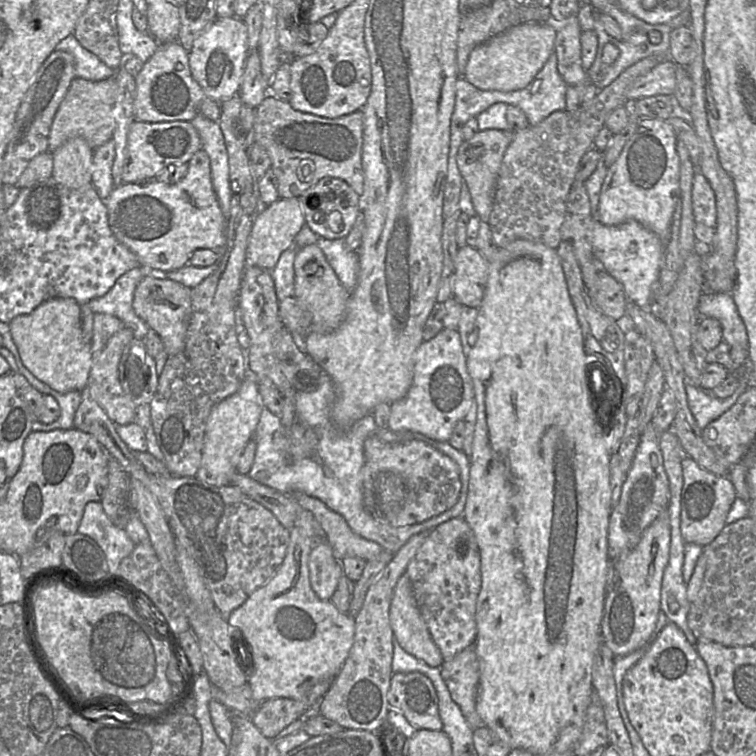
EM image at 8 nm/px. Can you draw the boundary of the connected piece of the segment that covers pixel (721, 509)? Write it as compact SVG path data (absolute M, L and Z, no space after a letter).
M685 455L681 461L683 487L681 493L680 530L685 543L702 547L710 544L726 526L727 515L736 500L736 491L728 477L720 477L700 467Z

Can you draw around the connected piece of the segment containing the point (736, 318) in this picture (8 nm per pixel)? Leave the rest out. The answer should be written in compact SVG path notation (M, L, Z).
M729 293L702 294L698 300L699 316L717 319L722 328L723 340L732 347L748 347L745 325Z

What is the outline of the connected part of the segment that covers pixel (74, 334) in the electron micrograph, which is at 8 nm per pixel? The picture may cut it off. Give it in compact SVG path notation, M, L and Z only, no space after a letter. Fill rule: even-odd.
M53 298L44 301L29 314L16 316L9 323L25 368L60 393L85 389L92 368L91 340L82 331L80 313L80 305L74 299Z

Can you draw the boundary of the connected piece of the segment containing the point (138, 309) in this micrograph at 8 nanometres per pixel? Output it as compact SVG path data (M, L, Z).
M147 273L135 288L133 310L152 331L159 335L168 357L180 353L185 347L185 336L191 312L190 292L191 288L156 273Z

